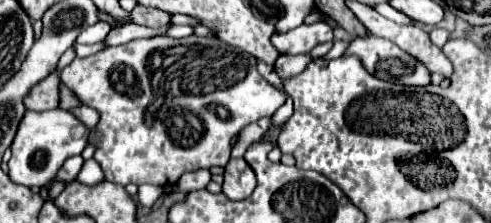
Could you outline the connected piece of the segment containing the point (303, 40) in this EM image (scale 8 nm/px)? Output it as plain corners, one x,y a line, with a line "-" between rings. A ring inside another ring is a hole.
315,22
315,24
301,24
285,34
273,34
273,46
281,54
301,54
301,52
311,52
313,46
321,42
333,40
333,28
325,22

